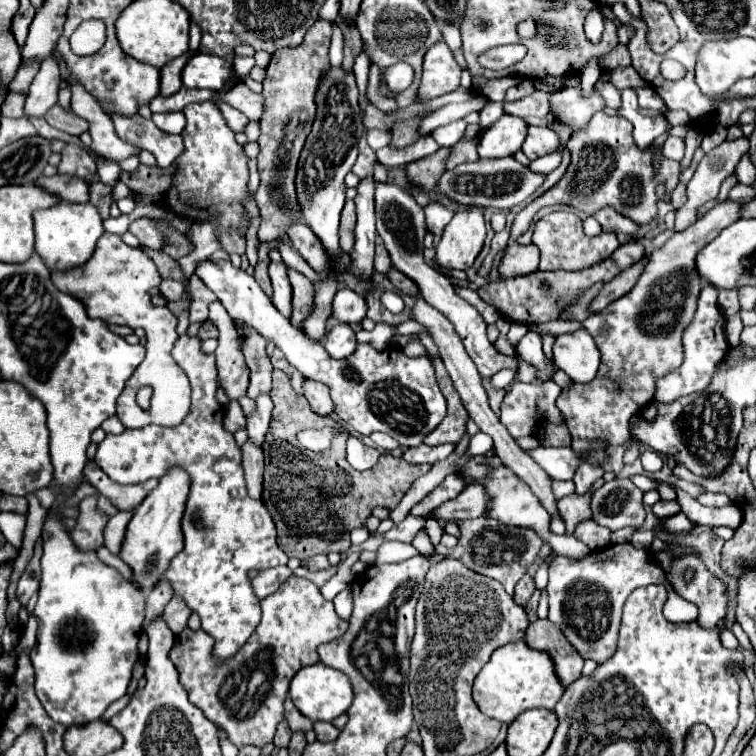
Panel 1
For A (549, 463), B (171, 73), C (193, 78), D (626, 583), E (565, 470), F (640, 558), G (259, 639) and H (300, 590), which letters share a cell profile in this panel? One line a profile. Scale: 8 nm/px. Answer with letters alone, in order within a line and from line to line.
A E
B
C
D F
G H

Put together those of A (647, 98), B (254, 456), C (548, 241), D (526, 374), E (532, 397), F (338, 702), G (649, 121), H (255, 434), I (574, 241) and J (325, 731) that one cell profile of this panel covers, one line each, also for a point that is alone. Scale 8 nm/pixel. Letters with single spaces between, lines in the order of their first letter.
A
B
C I
D
E
F
G
H
J

